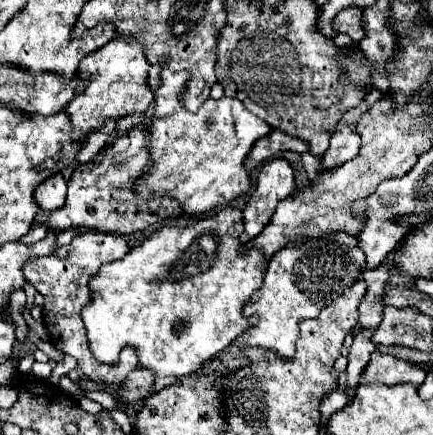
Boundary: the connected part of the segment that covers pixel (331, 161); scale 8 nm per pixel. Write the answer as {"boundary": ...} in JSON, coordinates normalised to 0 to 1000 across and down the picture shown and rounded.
{"boundary":[[[857,205],[857,209],[848,214],[843,232],[838,232],[829,246],[806,251],[806,255],[792,264],[792,274],[788,274],[783,287],[778,287],[778,301],[774,301],[769,315],[764,315],[764,333],[760,333],[760,343],[755,343],[751,356],[746,356],[746,384],[751,384],[751,389],[769,389],[769,384],[792,379],[797,370],[811,370],[811,366],[824,361],[829,338],[834,338],[834,315],[815,301],[815,292],[824,287],[824,278],[834,274],[834,264],[838,264],[866,232],[875,232],[880,223],[885,223],[885,218],[880,218],[875,209]]]}

